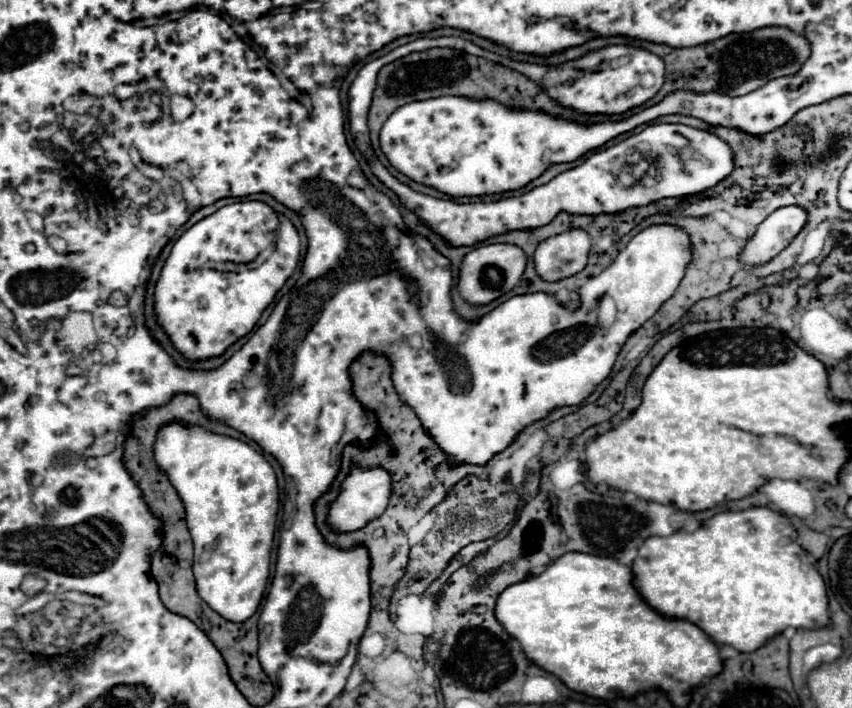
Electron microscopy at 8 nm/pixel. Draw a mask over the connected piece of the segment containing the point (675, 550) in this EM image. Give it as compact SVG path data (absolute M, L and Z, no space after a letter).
M770 508L720 512L692 534L674 532L668 538L648 538L632 564L634 586L656 612L668 618L690 620L716 644L728 644L740 652L762 648L788 626L806 630L826 628L832 624L826 584L820 572L808 562L808 552L796 542L794 532L788 518Z

